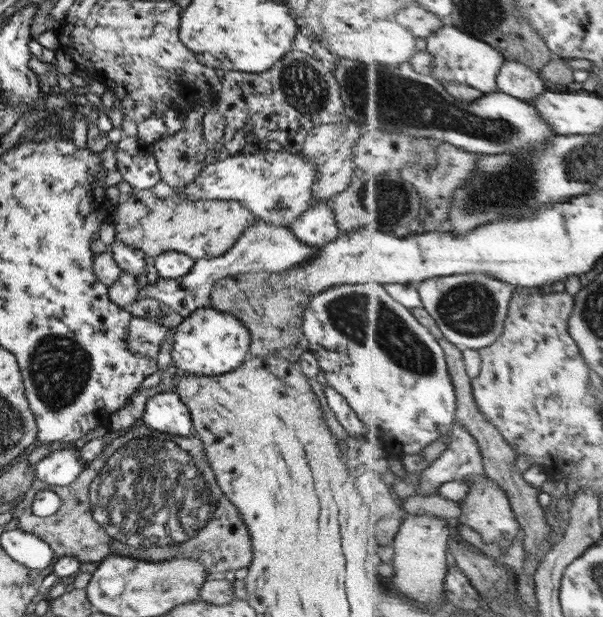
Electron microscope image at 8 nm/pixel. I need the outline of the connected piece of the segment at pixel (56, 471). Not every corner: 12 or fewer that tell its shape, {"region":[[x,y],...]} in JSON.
{"region":[[58,449],[36,464],[35,478],[73,483],[86,466],[79,450]]}

